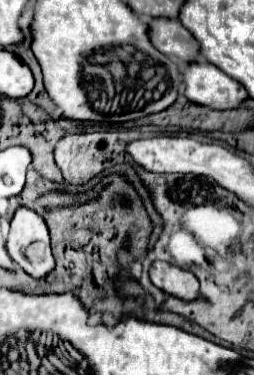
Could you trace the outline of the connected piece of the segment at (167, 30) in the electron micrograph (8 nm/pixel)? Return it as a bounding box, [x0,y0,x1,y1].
[149,20,199,62]

